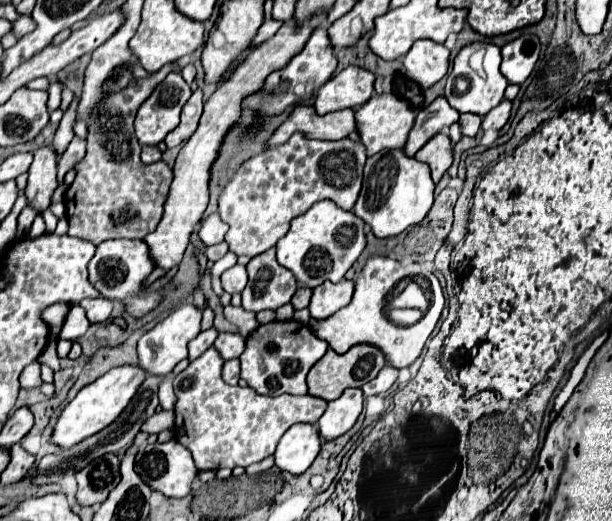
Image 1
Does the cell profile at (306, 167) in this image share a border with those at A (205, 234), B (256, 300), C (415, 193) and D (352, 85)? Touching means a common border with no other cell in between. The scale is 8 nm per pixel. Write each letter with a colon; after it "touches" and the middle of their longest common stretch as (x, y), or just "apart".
A: touches (223, 222)
B: touches (262, 252)
C: touches (361, 183)
D: apart

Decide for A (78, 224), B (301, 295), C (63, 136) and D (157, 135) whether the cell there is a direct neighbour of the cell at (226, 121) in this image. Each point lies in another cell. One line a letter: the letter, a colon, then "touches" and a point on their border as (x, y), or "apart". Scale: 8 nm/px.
A: touches (163, 206)
B: apart
C: apart
D: apart

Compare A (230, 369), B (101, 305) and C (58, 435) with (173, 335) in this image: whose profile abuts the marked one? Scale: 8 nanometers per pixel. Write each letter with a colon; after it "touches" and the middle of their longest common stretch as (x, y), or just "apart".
A: apart
B: apart
C: touches (142, 369)

